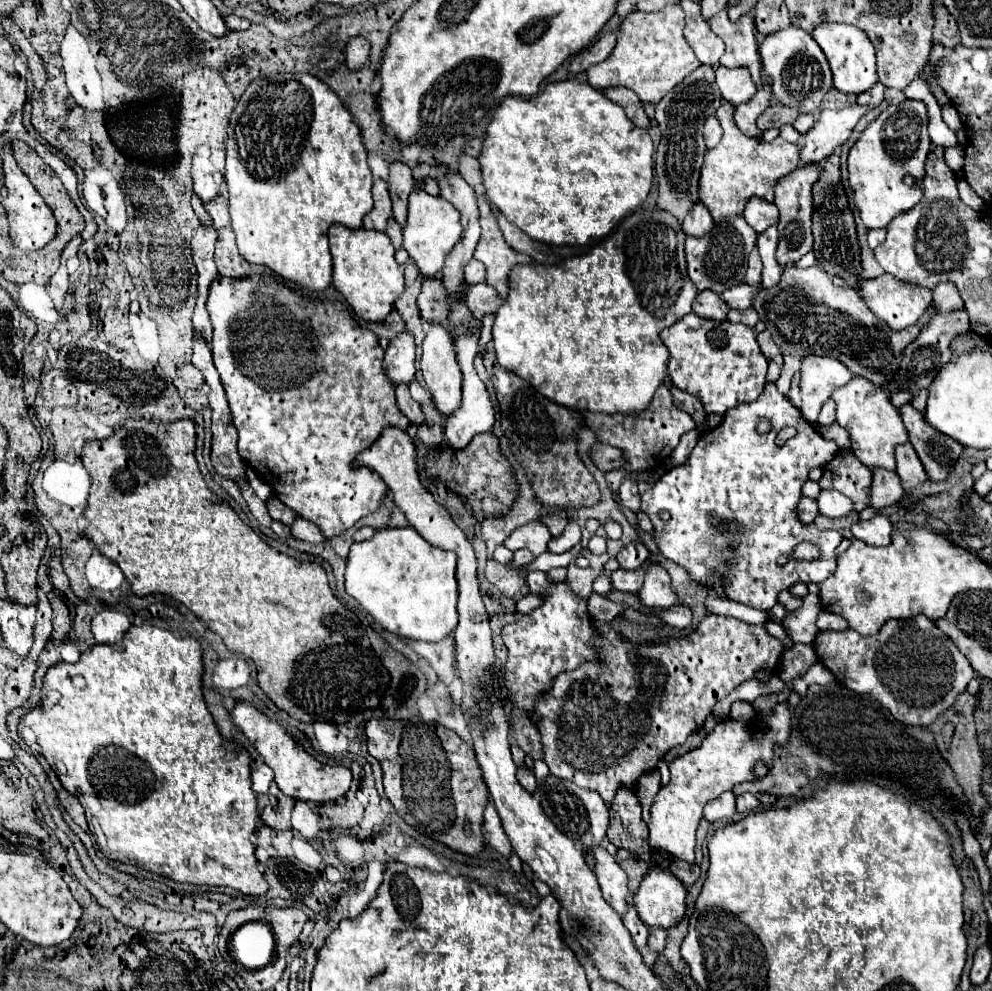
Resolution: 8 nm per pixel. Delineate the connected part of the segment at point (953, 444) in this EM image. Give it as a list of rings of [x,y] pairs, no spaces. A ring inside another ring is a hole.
[[[905,403],[899,413],[905,421],[909,441],[913,443],[929,479],[947,479],[949,469],[953,469],[963,447],[957,441],[951,441],[951,437],[943,437],[943,433],[939,433],[937,429],[931,429],[931,425],[923,421],[923,411],[915,409],[911,403]]]

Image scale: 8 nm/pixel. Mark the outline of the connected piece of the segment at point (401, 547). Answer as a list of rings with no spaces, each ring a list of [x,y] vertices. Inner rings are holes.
[[[387,527],[377,531],[369,541],[355,541],[351,545],[345,569],[345,589],[357,599],[367,613],[375,617],[383,629],[397,633],[407,639],[441,641],[453,633],[457,625],[457,579],[455,579],[457,557],[451,551],[443,551],[427,543],[413,527]]]

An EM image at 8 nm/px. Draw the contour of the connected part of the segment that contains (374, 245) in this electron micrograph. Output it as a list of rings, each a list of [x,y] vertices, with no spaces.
[[[333,225],[329,229],[329,245],[333,255],[333,285],[341,291],[359,319],[383,321],[405,289],[403,269],[395,261],[391,239],[385,233],[375,233],[363,227],[347,229],[343,225]]]

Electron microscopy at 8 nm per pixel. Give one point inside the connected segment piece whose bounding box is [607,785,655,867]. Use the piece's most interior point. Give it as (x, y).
(626, 830)

